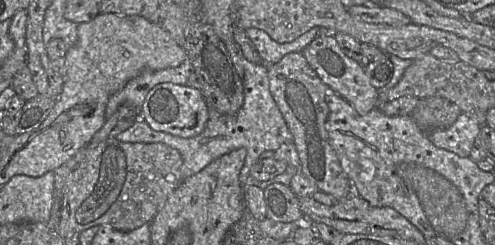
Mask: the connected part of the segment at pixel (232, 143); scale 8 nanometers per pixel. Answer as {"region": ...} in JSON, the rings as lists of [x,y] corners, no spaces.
{"region":[[[246,58],[243,61],[244,102],[234,115],[221,114],[209,109],[209,118],[204,130],[197,136],[184,138],[166,132],[153,130],[143,119],[138,119],[131,127],[119,133],[115,138],[126,143],[164,143],[178,150],[182,156],[181,180],[184,180],[205,168],[215,159],[240,148],[246,149],[246,157],[239,174],[243,185],[249,176],[250,168],[265,151],[276,151],[283,143],[292,142],[292,134],[275,103],[270,89],[267,61],[254,64]]]}

